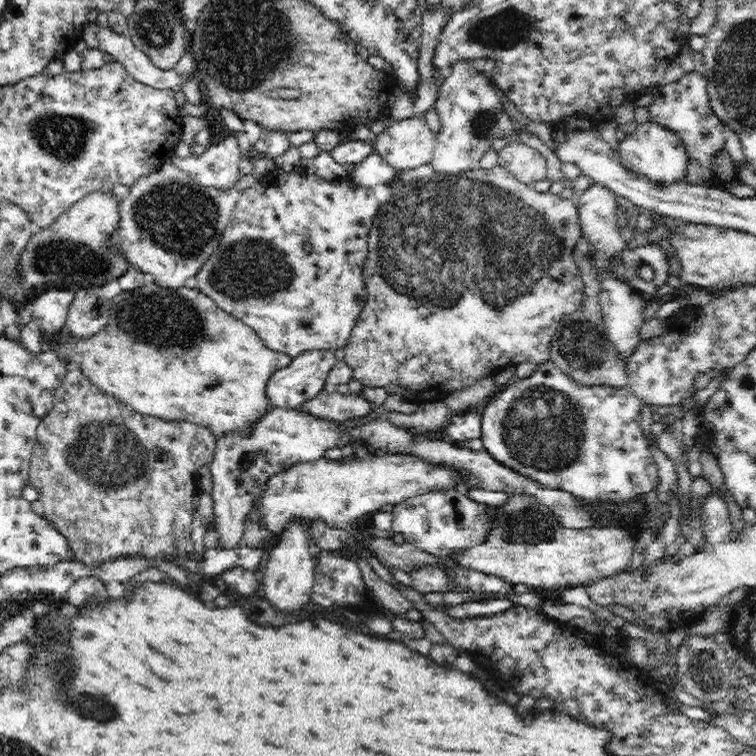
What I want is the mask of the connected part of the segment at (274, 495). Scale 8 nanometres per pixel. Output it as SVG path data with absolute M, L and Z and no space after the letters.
M377 455L377 456L364 456L362 458L354 458L351 456L346 456L343 460L332 461L332 460L322 460L316 462L315 464L300 464L295 465L293 468L290 468L290 471L284 472L282 475L275 477L268 488L267 494L258 502L258 506L255 508L255 512L252 517L257 517L259 520L259 524L263 526L263 528L267 528L269 532L282 532L287 525L295 518L306 517L314 520L322 520L325 522L324 526L326 528L347 528L350 529L352 526L358 524L358 522L362 521L364 518L367 518L368 515L379 511L379 509L384 506L384 504L392 504L397 505L399 501L406 500L406 498L411 498L412 496L418 496L419 493L428 492L432 487L446 487L446 485L452 485L456 483L456 485L461 486L460 480L458 477L454 476L454 472L448 469L442 469L439 467L430 467L430 465L414 459L414 457L406 457L401 455Z

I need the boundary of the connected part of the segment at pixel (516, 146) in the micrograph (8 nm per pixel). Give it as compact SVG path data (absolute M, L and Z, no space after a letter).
M509 141L498 156L498 164L522 184L533 186L547 178L546 158L523 143Z

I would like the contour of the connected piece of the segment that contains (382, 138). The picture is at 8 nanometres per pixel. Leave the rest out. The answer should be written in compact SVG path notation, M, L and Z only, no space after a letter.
M423 117L395 120L376 136L375 153L399 172L414 170L431 163L434 136Z

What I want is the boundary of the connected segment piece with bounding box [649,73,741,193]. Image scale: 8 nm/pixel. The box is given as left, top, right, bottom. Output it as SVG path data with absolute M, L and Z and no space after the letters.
M692 73L683 75L674 82L658 86L659 94L654 96L650 105L650 118L664 127L674 131L686 145L690 158L698 162L706 175L711 178L709 186L718 187L726 192L734 192L734 188L741 182L738 171L727 180L718 173L718 162L726 152L726 136L724 136L724 122L716 116L711 104L708 91L708 79L702 74Z

